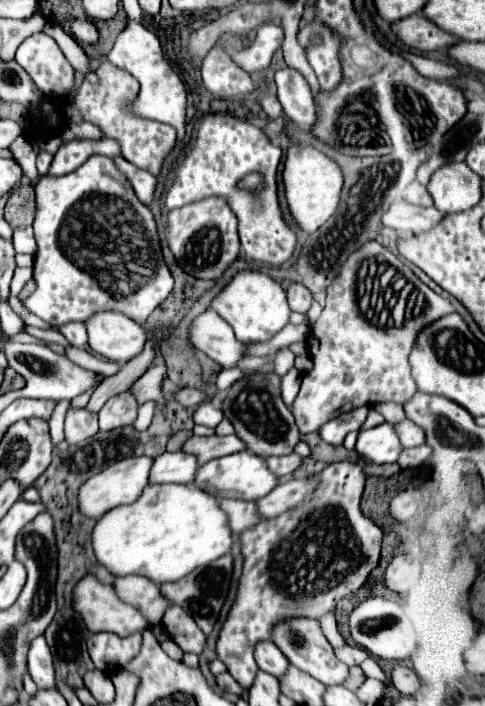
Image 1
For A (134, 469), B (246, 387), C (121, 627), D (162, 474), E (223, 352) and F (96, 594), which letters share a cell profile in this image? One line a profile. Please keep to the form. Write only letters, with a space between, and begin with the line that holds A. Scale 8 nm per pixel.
A
B
C F
D
E

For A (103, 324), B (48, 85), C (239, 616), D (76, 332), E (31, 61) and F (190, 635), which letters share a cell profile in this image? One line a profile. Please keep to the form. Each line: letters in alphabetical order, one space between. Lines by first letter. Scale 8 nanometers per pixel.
A
B E
C
D
F

